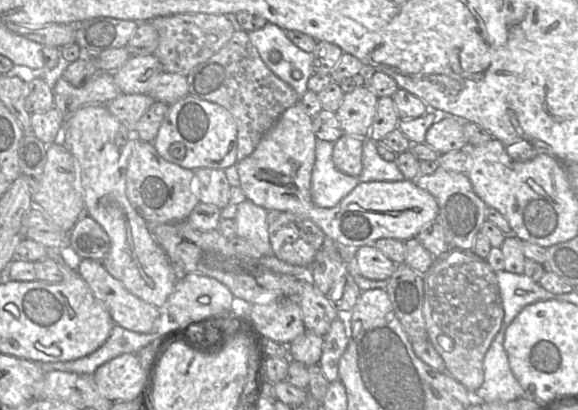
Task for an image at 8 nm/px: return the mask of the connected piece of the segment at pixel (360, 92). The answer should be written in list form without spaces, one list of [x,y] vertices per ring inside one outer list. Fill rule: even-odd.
[[[361,86],[344,98],[335,112],[344,134],[367,138],[374,122],[379,97],[367,86]]]

